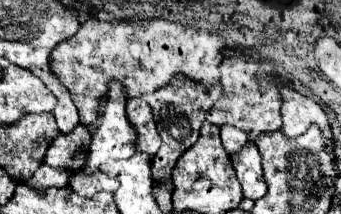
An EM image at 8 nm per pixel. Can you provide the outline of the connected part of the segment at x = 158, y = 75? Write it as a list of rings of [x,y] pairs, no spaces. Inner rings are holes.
[[[96,16],[84,20],[78,28],[78,32],[62,42],[50,58],[52,70],[58,74],[60,82],[70,90],[72,100],[80,112],[82,124],[92,124],[98,118],[98,106],[104,98],[106,82],[112,78],[118,78],[124,84],[124,90],[128,96],[140,98],[142,94],[152,94],[154,90],[166,86],[172,76],[184,74],[186,78],[204,84],[214,86],[220,82],[220,62],[224,60],[224,36],[210,30],[196,30],[194,26],[170,22],[166,18],[150,18],[150,20],[100,20]]]

